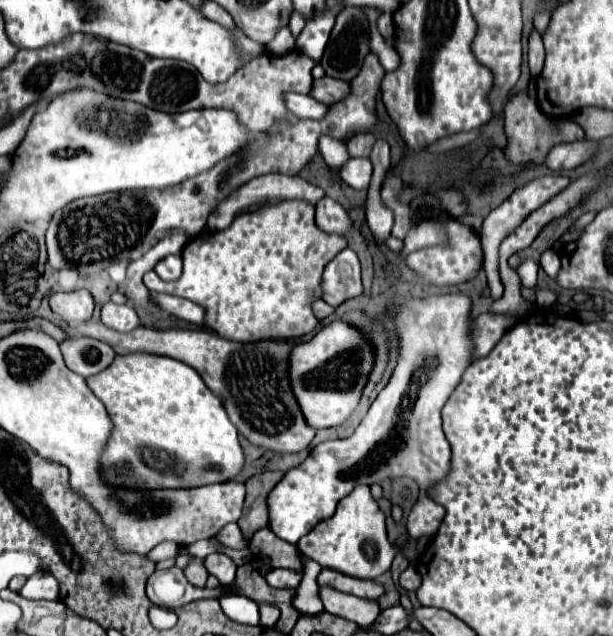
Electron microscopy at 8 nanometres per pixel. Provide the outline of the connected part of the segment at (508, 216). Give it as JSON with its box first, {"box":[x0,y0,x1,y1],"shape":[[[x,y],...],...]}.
{"box":[480,175,570,299],"shape":[[[564,175],[538,177],[538,179],[530,181],[528,185],[524,185],[522,189],[518,189],[510,199],[506,199],[498,209],[492,210],[488,217],[484,219],[482,231],[480,231],[482,249],[484,249],[484,271],[488,275],[488,287],[490,287],[494,299],[500,299],[502,291],[504,291],[504,285],[502,285],[502,279],[500,279],[500,271],[498,271],[498,247],[500,247],[502,237],[508,237],[508,233],[512,233],[512,229],[516,229],[516,225],[520,225],[520,221],[524,221],[524,217],[528,213],[532,213],[532,209],[538,209],[540,205],[544,205],[546,201],[550,201],[556,193],[560,193],[562,189],[566,189],[568,183],[570,183],[570,179],[564,177]]]}

